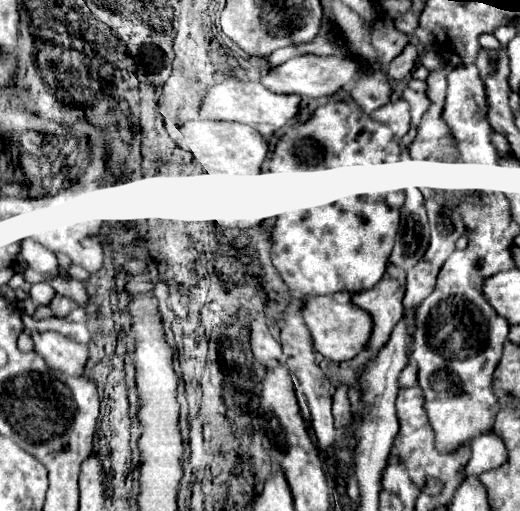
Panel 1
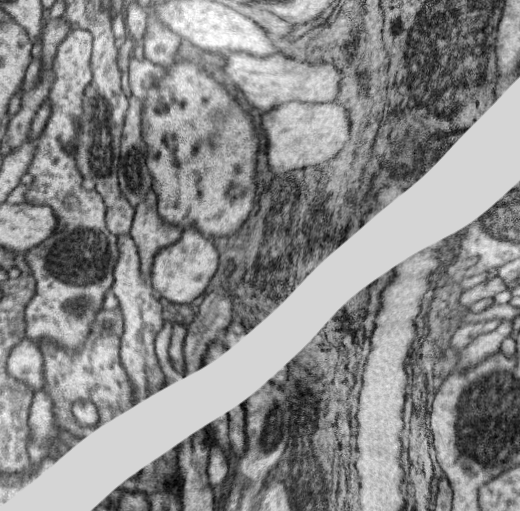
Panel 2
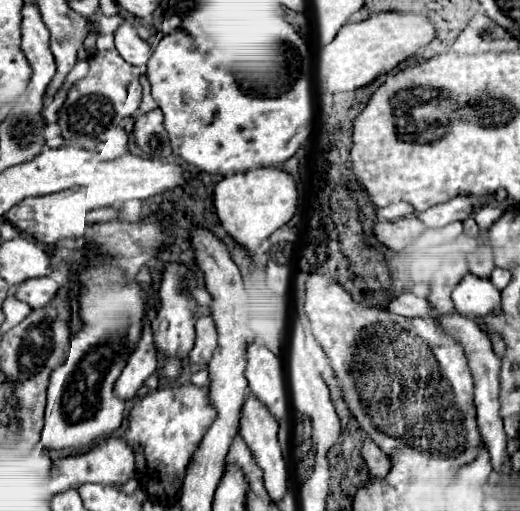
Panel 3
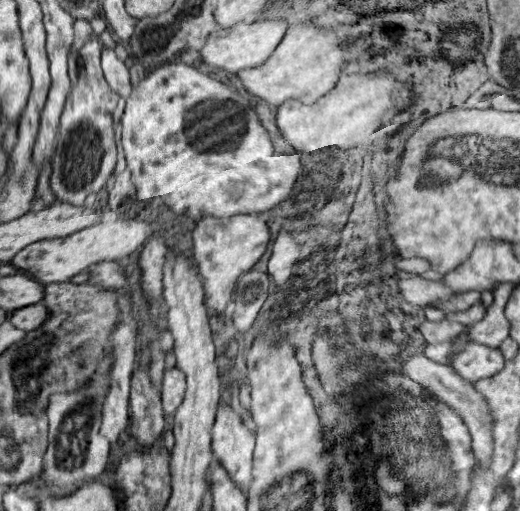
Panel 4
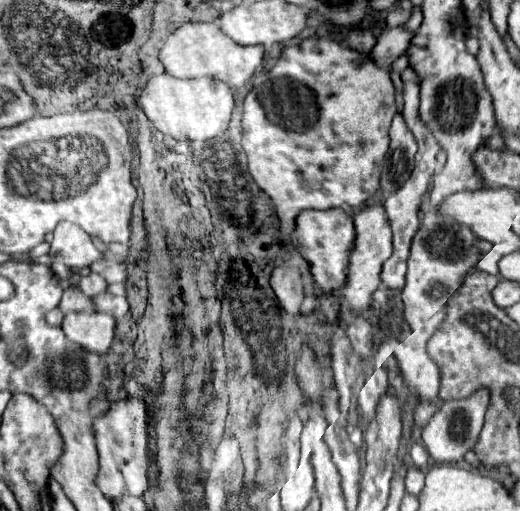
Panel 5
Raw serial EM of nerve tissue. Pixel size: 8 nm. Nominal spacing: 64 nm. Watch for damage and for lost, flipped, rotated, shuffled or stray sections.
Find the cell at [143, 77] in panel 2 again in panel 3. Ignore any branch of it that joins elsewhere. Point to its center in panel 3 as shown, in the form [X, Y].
[137, 52]

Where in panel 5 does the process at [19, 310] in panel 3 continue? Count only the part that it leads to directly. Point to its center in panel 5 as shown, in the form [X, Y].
[519, 312]

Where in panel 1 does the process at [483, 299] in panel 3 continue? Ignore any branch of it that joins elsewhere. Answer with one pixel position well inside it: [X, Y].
[68, 356]

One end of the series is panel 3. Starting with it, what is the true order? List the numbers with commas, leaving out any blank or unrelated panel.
3, 4, 5, 1, 2

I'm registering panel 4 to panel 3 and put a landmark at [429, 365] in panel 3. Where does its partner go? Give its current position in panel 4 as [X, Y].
[432, 419]

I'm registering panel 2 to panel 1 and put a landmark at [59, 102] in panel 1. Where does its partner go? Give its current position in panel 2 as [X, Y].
[456, 102]

